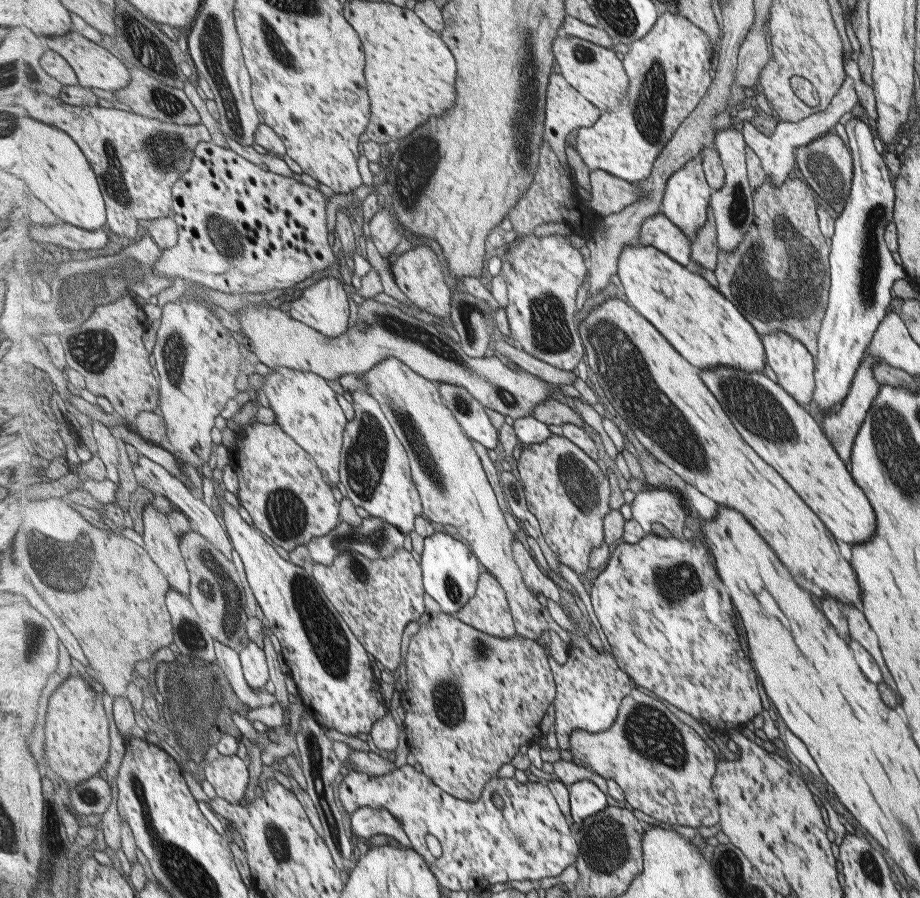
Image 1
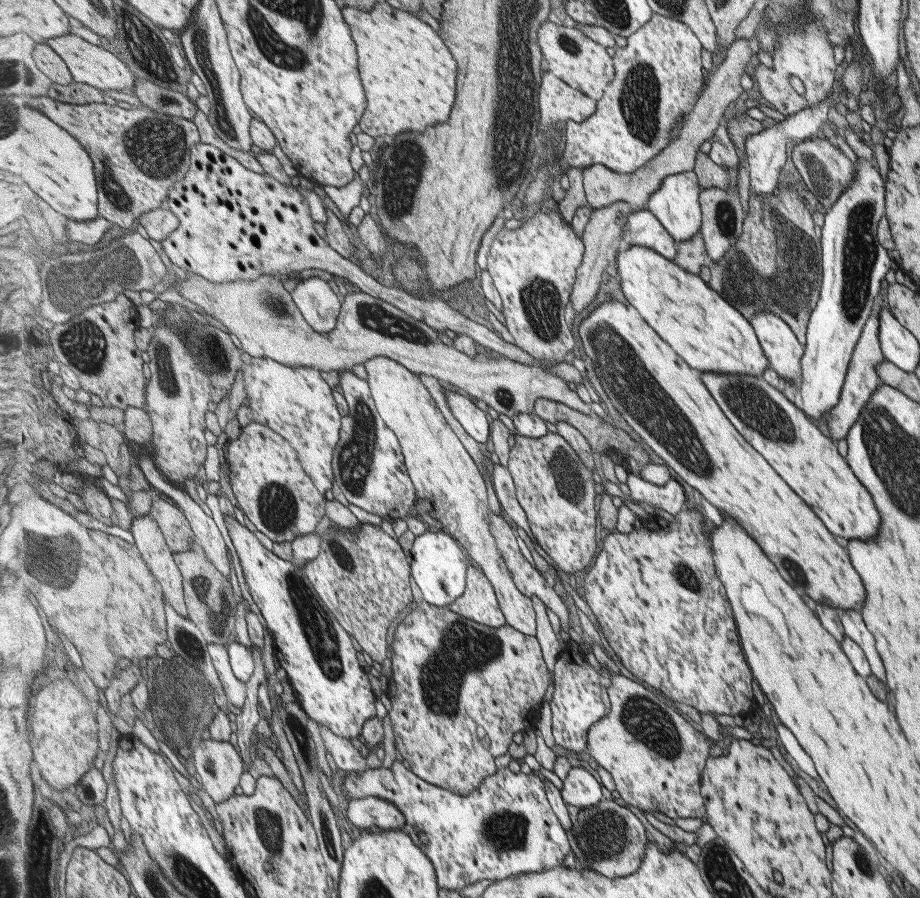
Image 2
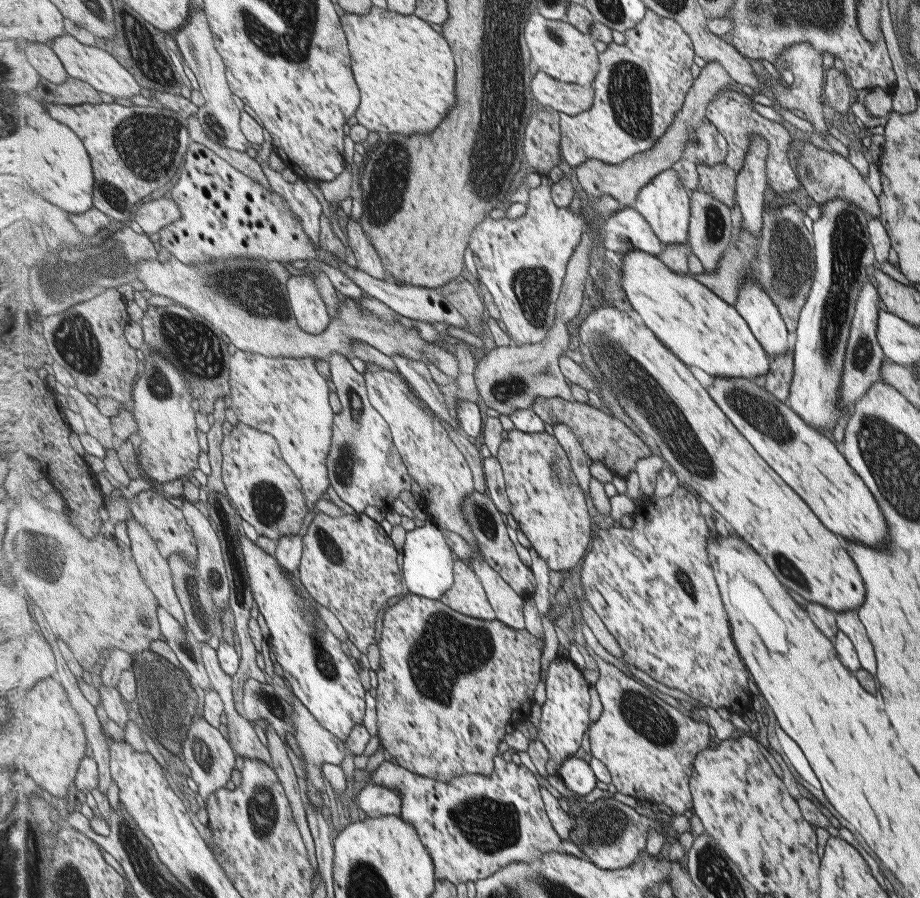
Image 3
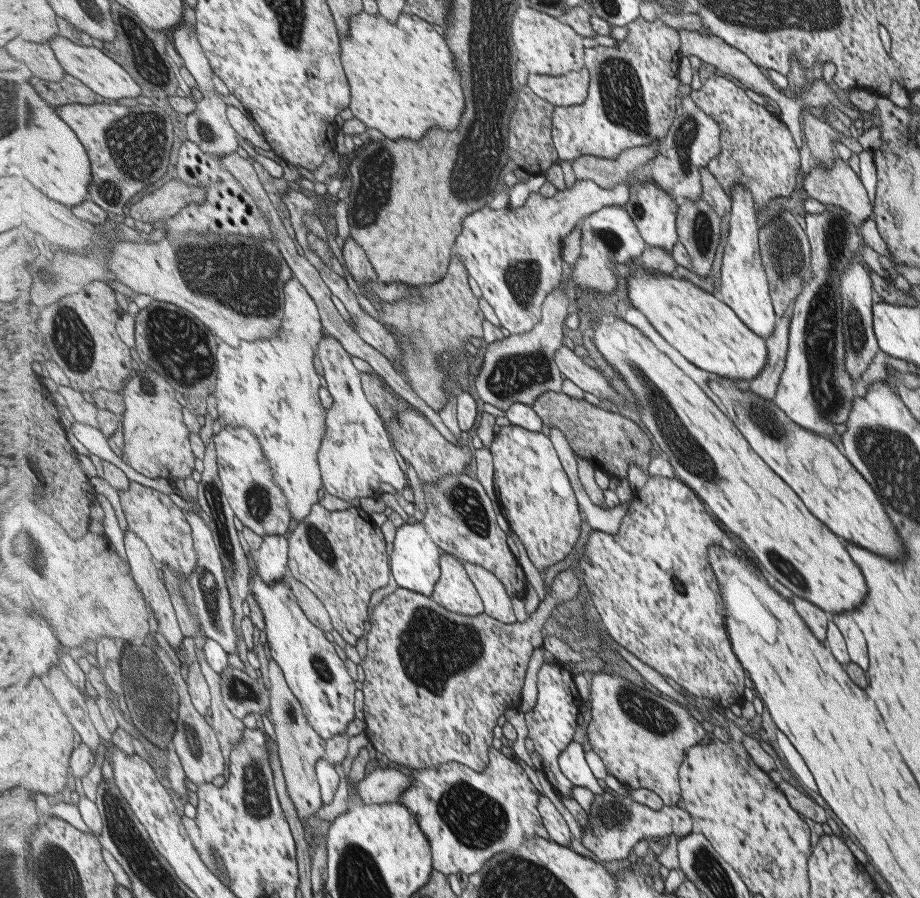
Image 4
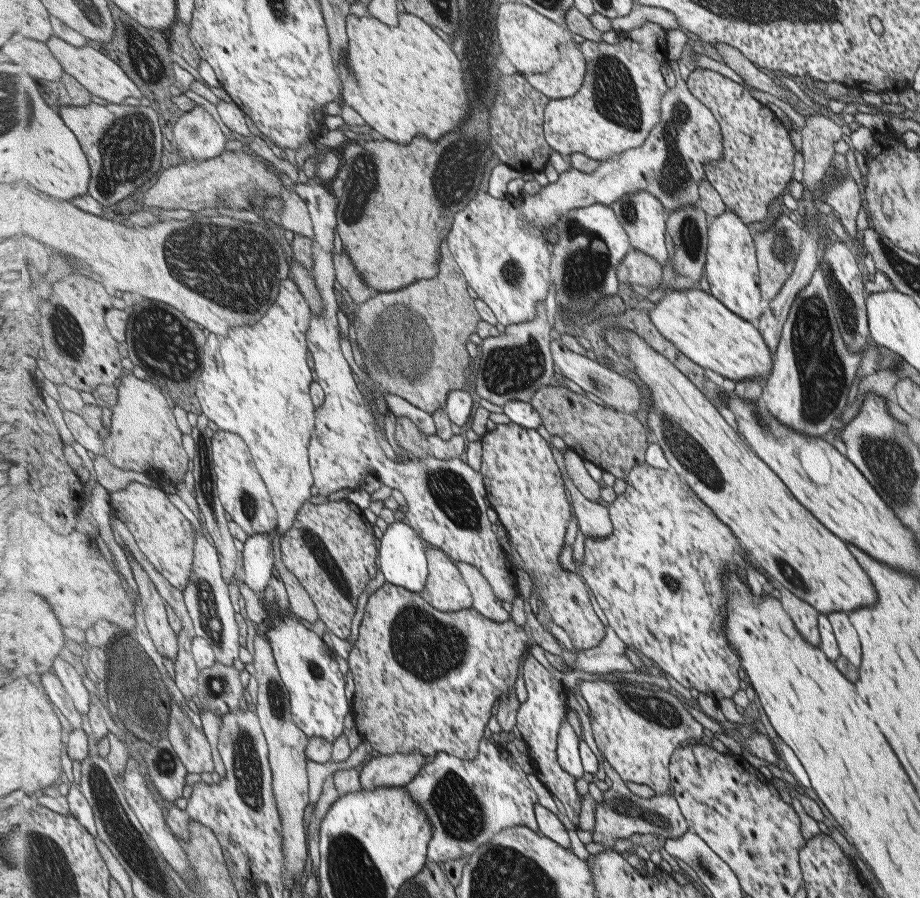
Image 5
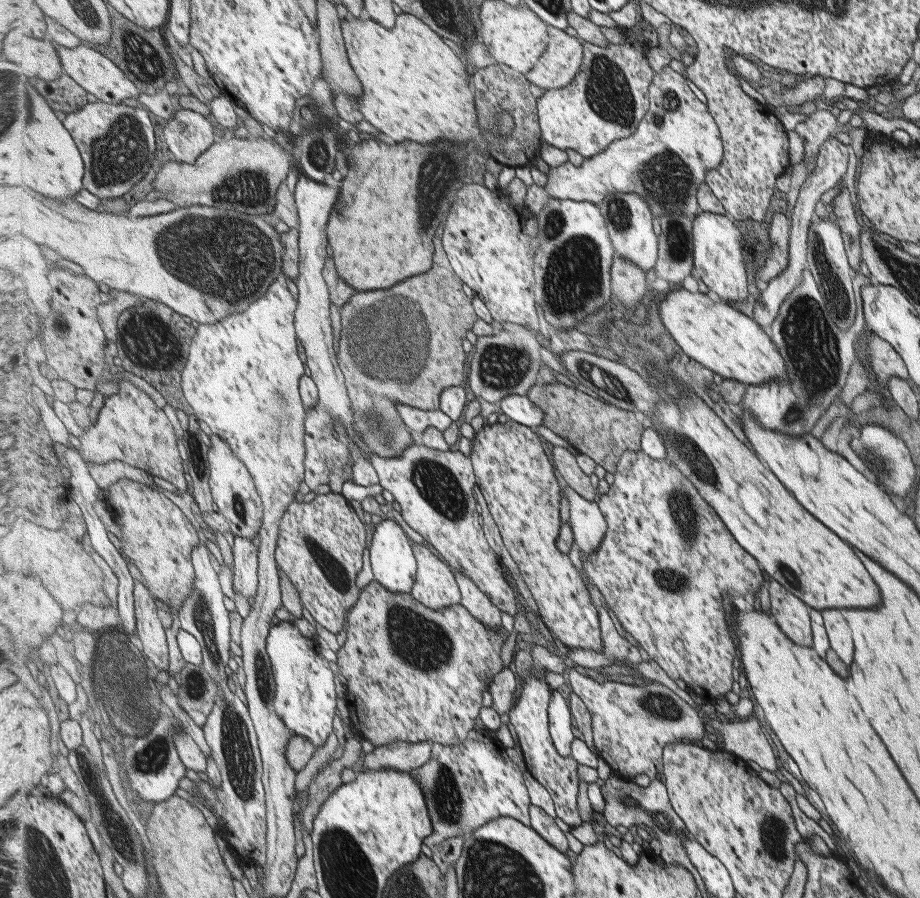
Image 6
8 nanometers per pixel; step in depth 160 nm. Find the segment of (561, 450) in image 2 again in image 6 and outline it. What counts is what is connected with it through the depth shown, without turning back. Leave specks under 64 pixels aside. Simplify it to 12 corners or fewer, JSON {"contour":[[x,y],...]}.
{"contour":[[508,419],[473,439],[479,488],[550,631],[604,649],[599,608],[559,550],[561,486]]}

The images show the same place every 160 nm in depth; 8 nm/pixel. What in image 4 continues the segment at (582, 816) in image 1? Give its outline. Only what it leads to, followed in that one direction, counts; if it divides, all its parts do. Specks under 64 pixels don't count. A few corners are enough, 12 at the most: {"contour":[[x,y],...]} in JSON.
{"contour":[[579,738],[561,753],[563,775],[574,786],[602,794]]}

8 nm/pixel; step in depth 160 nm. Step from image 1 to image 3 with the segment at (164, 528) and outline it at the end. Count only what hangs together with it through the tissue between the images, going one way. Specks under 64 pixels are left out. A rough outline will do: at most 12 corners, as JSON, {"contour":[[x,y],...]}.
{"contour":[[136,518],[126,524],[145,582],[185,626],[169,560]]}

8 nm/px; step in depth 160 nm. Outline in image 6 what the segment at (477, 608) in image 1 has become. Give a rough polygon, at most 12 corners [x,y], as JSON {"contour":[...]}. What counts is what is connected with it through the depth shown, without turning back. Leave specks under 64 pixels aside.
{"contour":[[414,543],[419,563],[410,592],[441,609],[462,602],[454,570]]}

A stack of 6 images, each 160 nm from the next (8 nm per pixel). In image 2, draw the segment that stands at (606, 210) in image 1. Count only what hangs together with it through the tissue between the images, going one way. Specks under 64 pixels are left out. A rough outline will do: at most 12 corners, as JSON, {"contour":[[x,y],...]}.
{"contour":[[736,39],[714,67],[671,140],[637,172],[584,169],[592,210],[627,202],[638,210],[669,175],[693,170],[744,88],[751,40]]}

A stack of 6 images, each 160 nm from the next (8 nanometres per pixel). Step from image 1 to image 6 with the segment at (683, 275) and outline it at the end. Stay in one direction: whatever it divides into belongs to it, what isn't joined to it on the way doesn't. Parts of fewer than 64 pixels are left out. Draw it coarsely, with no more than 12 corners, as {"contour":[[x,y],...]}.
{"contour":[[677,290],[661,320],[693,364],[756,386],[786,377],[759,323]]}

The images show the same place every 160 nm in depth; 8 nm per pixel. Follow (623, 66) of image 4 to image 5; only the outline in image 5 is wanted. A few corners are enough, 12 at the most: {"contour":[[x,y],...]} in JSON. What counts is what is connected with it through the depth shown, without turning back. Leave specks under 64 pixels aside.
{"contour":[[668,31],[585,40],[584,86],[550,99],[561,154],[603,161],[661,122]]}

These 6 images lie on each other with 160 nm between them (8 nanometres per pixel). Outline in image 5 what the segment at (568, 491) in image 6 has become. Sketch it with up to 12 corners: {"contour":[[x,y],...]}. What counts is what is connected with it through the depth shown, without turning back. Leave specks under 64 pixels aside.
{"contour":[[555,448],[578,524],[586,538],[614,533],[606,503],[589,500],[566,467],[565,450]]}

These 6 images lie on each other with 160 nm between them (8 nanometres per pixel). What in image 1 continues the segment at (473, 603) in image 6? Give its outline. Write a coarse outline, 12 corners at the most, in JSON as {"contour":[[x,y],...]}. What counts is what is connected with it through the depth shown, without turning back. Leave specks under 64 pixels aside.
{"contour":[[394,358],[364,373],[407,448],[423,515],[507,591],[518,634],[554,631],[513,558],[476,446],[439,384]]}

